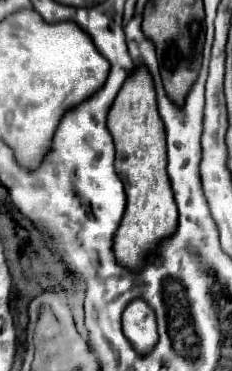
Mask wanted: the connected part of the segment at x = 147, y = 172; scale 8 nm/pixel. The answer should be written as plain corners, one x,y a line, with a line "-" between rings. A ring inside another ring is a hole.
139,65
129,73
129,81
123,83
109,109
107,127
115,141
115,171
123,181
127,193
127,207
123,221
115,233
113,251
119,263
137,271
141,269
145,255
153,251
161,239
173,235
177,227
177,207
165,171
165,127
157,113
153,79
145,65

